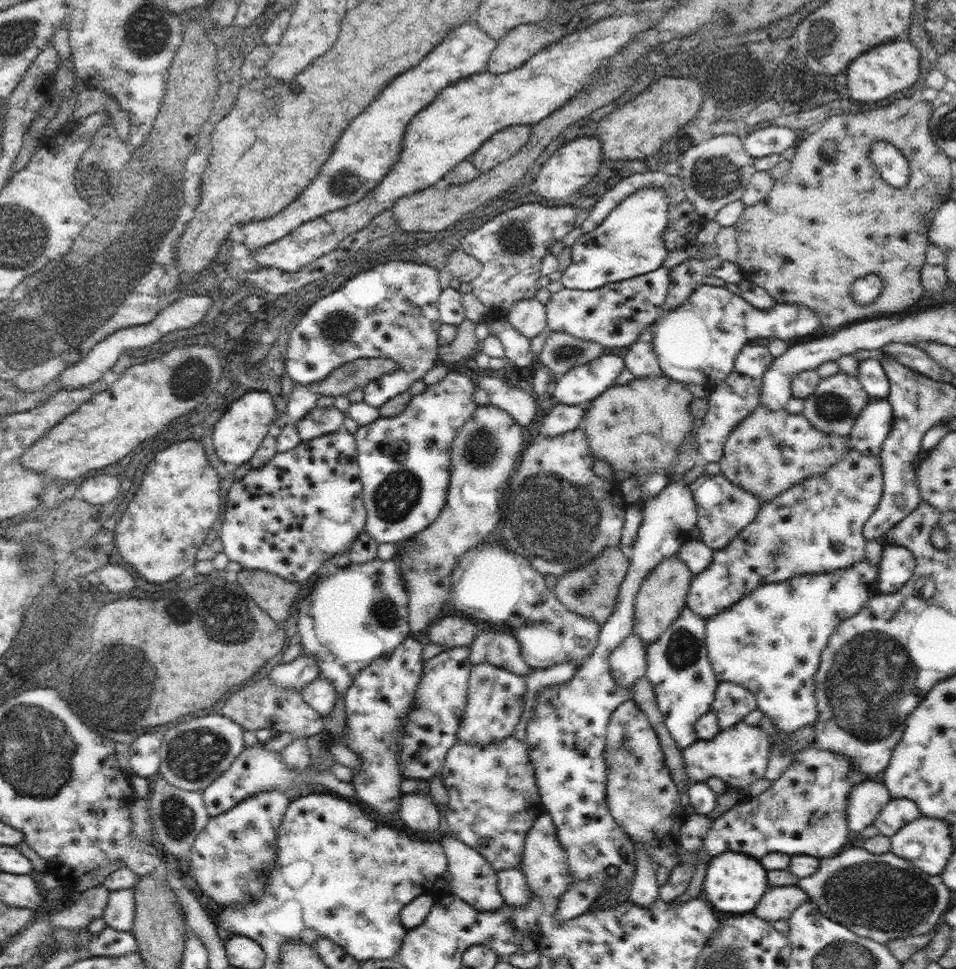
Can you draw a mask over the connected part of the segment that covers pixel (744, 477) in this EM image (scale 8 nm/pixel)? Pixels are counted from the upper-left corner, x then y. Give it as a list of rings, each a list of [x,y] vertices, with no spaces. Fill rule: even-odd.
[[[762,402],[732,430],[719,460],[722,478],[728,479],[736,488],[741,486],[757,496],[764,504],[776,498],[781,492],[794,487],[802,480],[815,474],[822,475],[831,466],[838,464],[851,449],[849,437],[836,433],[823,433],[802,414],[790,414],[785,408],[768,409]]]

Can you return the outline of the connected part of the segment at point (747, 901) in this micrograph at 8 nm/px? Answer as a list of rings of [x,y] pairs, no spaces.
[[[726,851],[725,853],[713,856],[710,859],[710,866],[704,880],[704,892],[706,898],[714,904],[714,908],[724,912],[750,912],[760,902],[762,894],[768,888],[766,880],[766,868],[757,858],[744,853]]]

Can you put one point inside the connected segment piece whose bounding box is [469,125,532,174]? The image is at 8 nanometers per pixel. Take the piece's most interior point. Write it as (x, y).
(499, 147)

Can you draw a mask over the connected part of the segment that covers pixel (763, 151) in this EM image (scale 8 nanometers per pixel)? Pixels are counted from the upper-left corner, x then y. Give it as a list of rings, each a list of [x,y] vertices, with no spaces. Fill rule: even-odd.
[[[764,128],[756,130],[743,140],[743,147],[754,159],[769,154],[790,154],[796,144],[796,131],[786,128]]]

